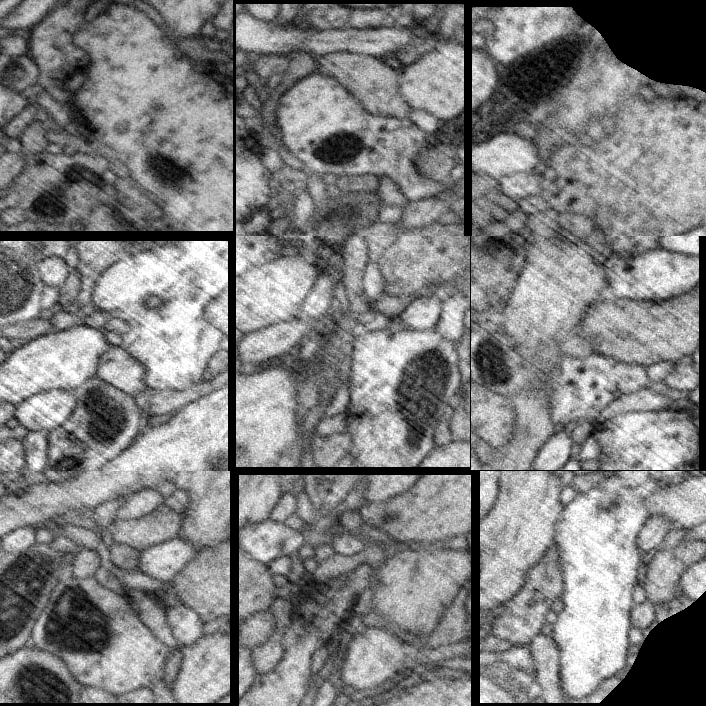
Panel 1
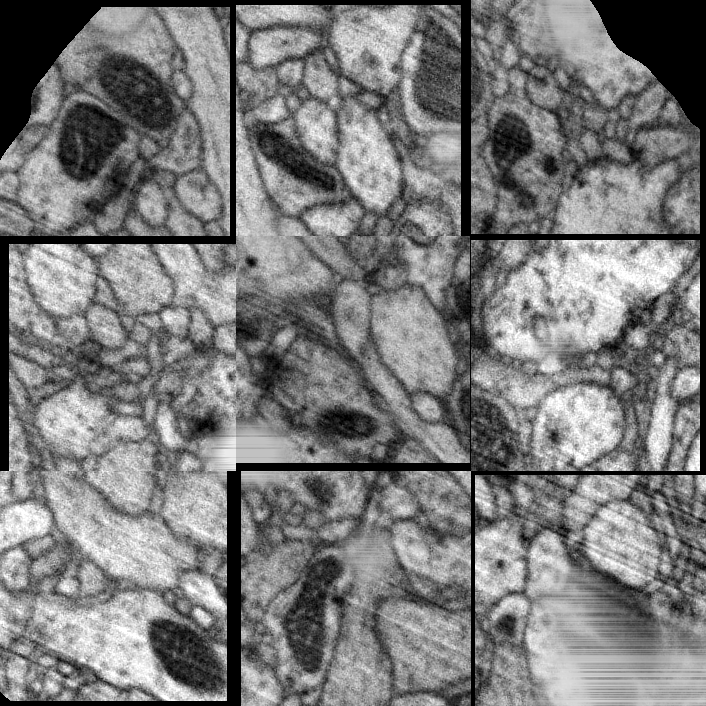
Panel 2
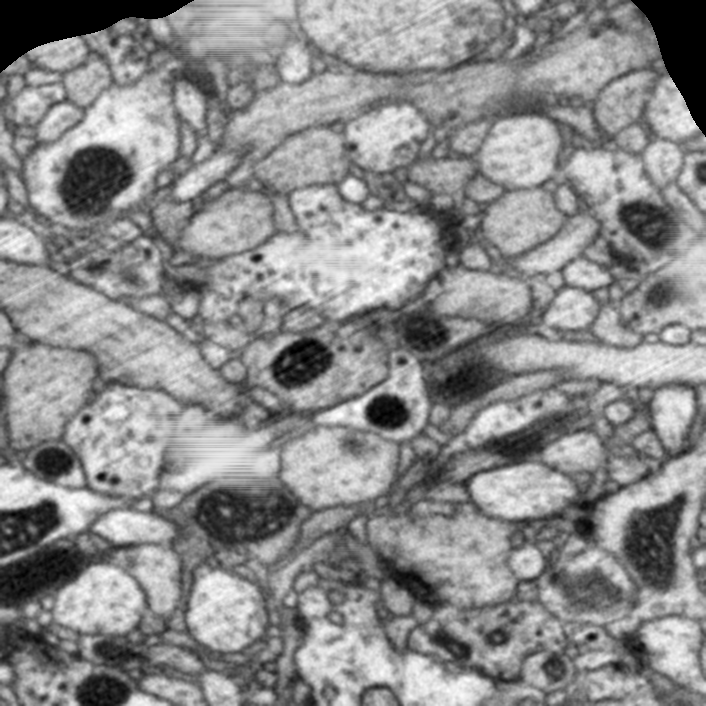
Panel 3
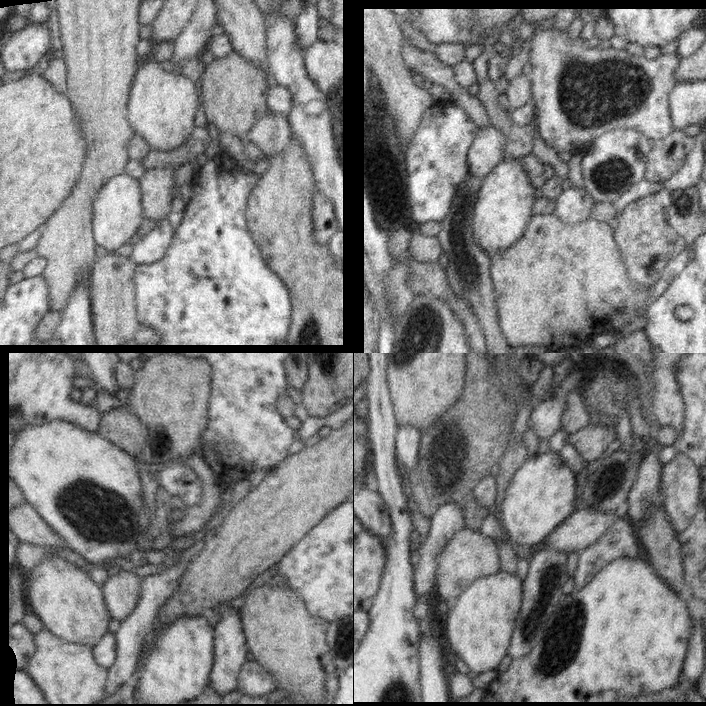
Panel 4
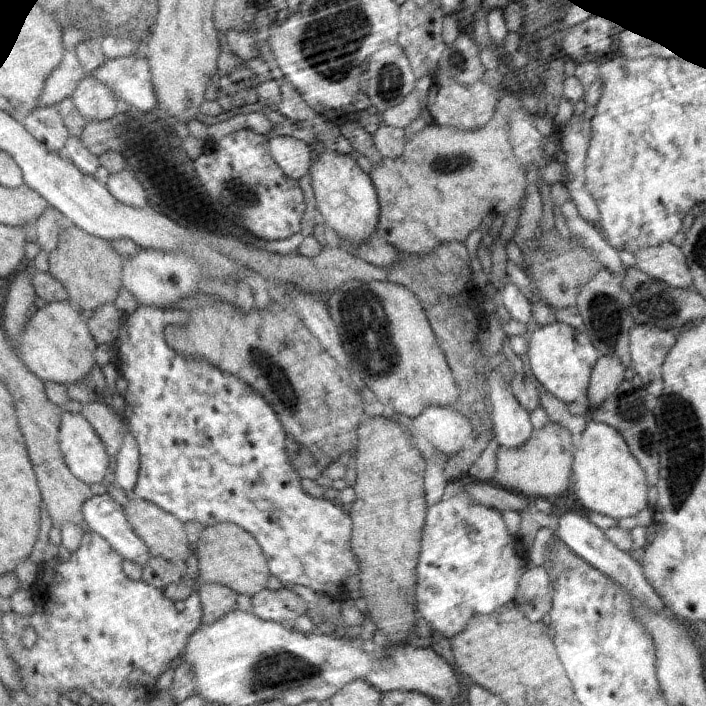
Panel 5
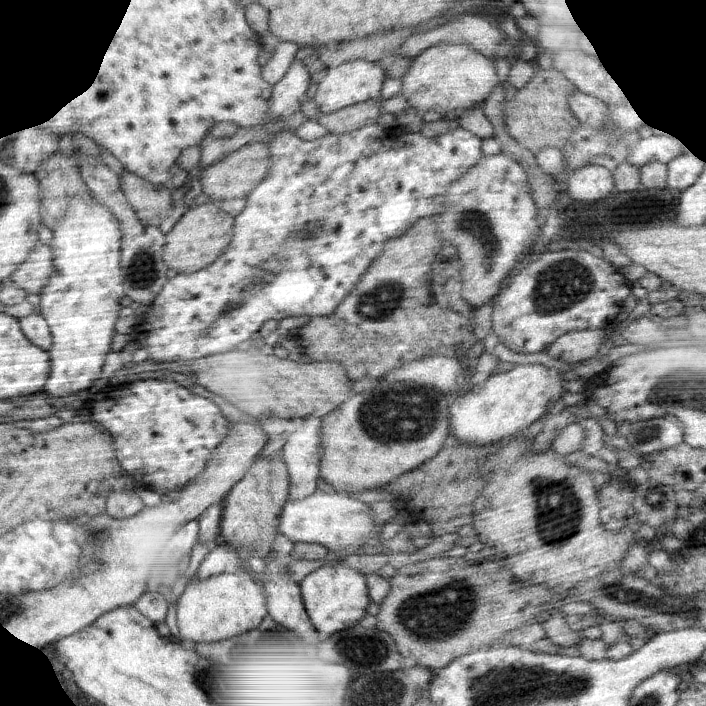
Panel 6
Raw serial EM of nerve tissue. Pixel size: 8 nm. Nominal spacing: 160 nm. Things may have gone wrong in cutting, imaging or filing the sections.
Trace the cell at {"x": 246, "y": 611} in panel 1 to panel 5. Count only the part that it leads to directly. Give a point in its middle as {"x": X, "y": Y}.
{"x": 91, "y": 271}

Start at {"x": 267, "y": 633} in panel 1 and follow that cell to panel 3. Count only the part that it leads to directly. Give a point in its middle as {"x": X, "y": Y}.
{"x": 445, "y": 176}

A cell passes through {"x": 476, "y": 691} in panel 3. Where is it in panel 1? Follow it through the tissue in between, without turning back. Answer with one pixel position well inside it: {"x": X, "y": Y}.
{"x": 176, "y": 126}

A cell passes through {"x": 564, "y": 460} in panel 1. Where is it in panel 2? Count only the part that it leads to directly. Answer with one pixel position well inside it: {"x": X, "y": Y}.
{"x": 199, "y": 589}

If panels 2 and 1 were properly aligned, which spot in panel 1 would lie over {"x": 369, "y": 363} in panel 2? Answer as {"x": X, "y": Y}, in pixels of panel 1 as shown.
{"x": 298, "y": 332}

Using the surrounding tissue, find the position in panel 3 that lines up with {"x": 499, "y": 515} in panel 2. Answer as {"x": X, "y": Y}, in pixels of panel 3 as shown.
{"x": 164, "y": 492}

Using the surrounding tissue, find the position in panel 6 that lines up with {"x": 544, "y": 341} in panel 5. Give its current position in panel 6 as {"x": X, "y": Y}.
{"x": 354, "y": 584}

